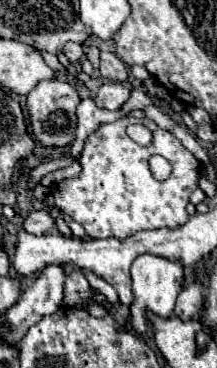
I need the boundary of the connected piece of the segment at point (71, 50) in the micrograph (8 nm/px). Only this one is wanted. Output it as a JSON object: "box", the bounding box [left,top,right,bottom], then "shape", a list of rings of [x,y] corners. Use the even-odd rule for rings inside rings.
{"box":[63,43,83,61],"shape":[[[65,43],[63,53],[69,61],[79,61],[81,55],[83,55],[83,45],[81,43]]]}

